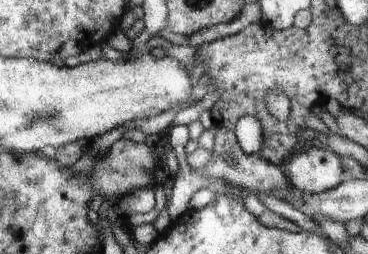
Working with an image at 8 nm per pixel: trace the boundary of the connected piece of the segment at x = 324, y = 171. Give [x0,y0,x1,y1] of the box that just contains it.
[283,147,348,194]

